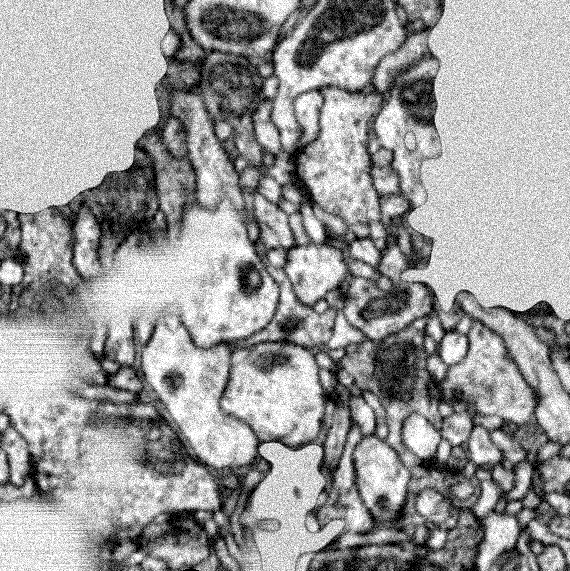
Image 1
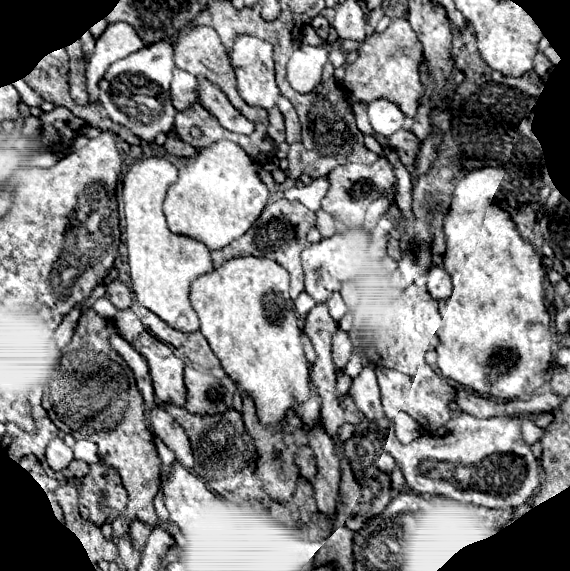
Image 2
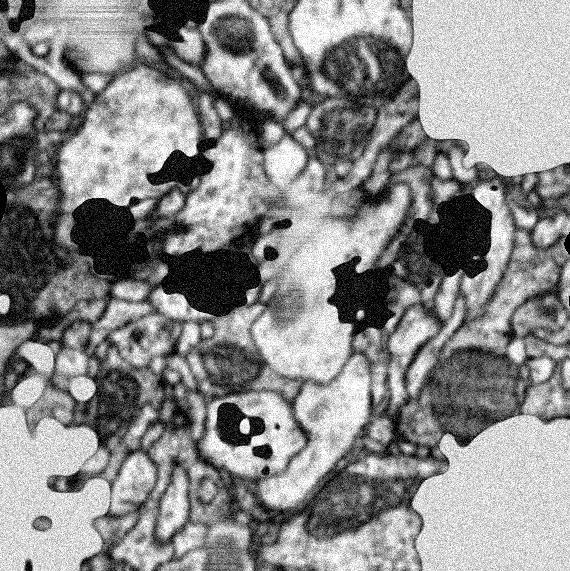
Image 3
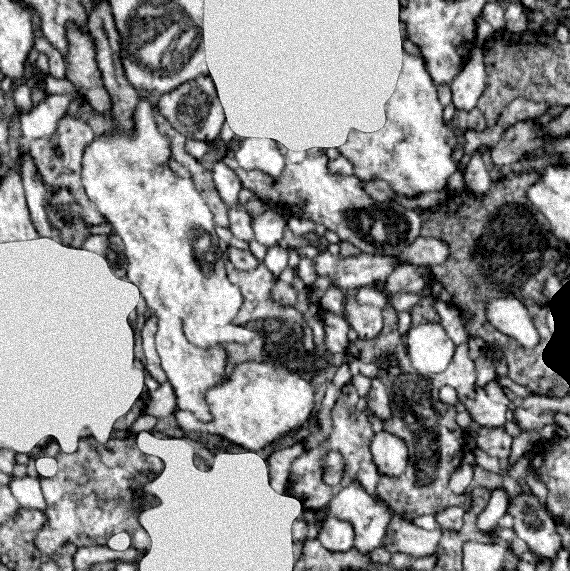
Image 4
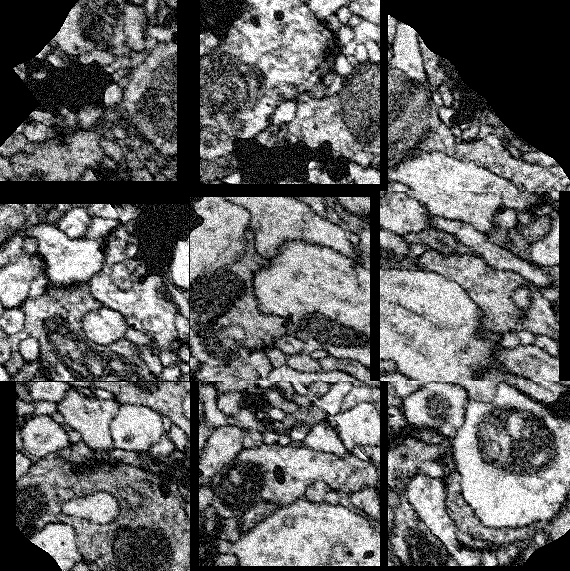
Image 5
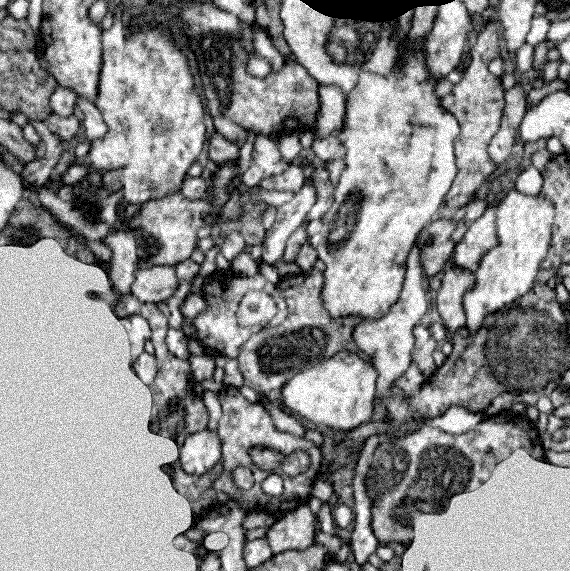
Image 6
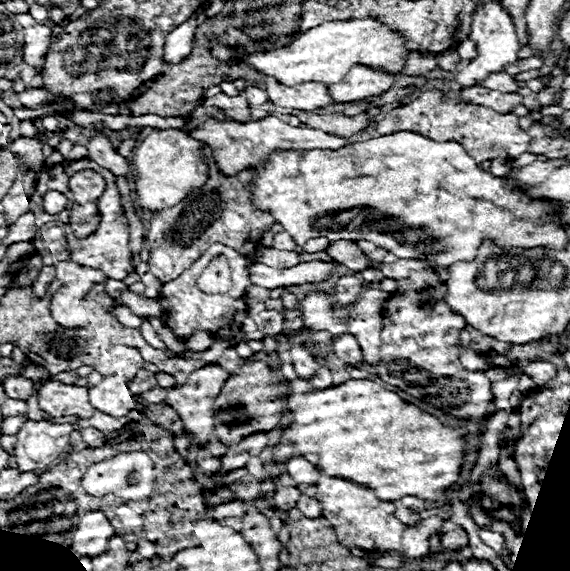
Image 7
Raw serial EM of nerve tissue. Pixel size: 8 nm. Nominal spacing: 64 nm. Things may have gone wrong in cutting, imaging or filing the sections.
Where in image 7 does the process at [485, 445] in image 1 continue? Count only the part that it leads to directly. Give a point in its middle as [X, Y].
[21, 388]

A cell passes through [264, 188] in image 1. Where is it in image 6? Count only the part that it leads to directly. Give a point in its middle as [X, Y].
[297, 240]

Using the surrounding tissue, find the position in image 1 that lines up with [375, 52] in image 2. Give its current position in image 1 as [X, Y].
[483, 406]

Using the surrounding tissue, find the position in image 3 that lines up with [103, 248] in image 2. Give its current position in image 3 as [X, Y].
[358, 481]

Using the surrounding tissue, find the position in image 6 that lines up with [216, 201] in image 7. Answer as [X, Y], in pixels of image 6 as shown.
[326, 333]

